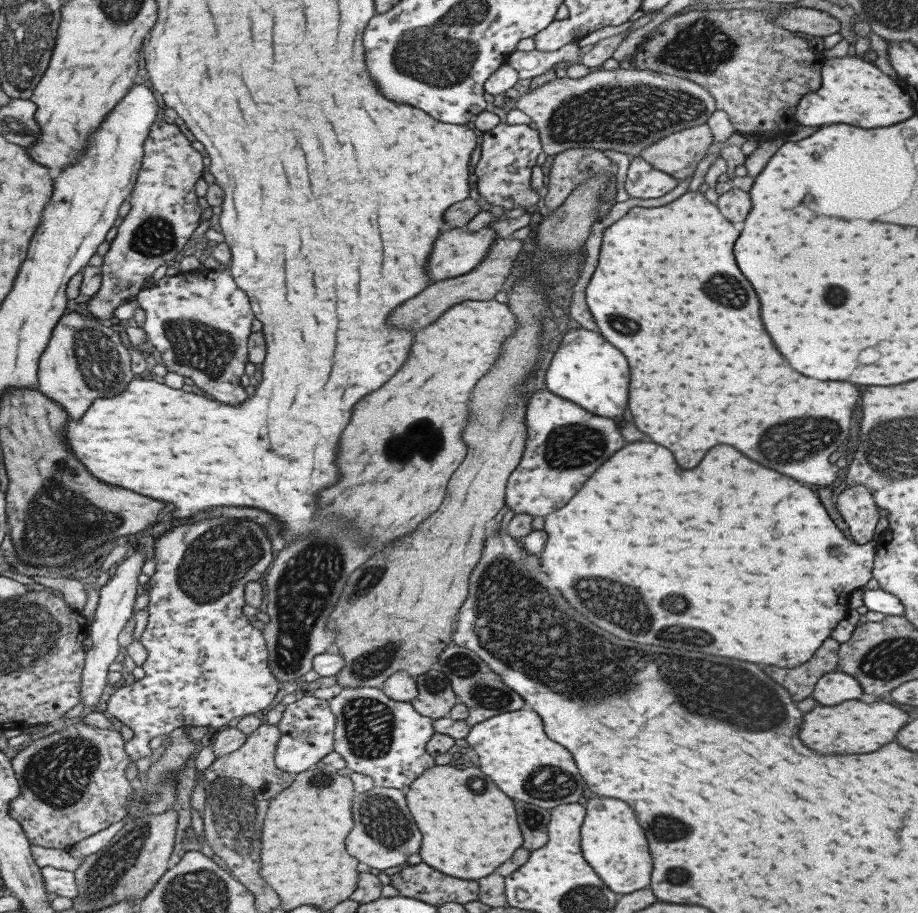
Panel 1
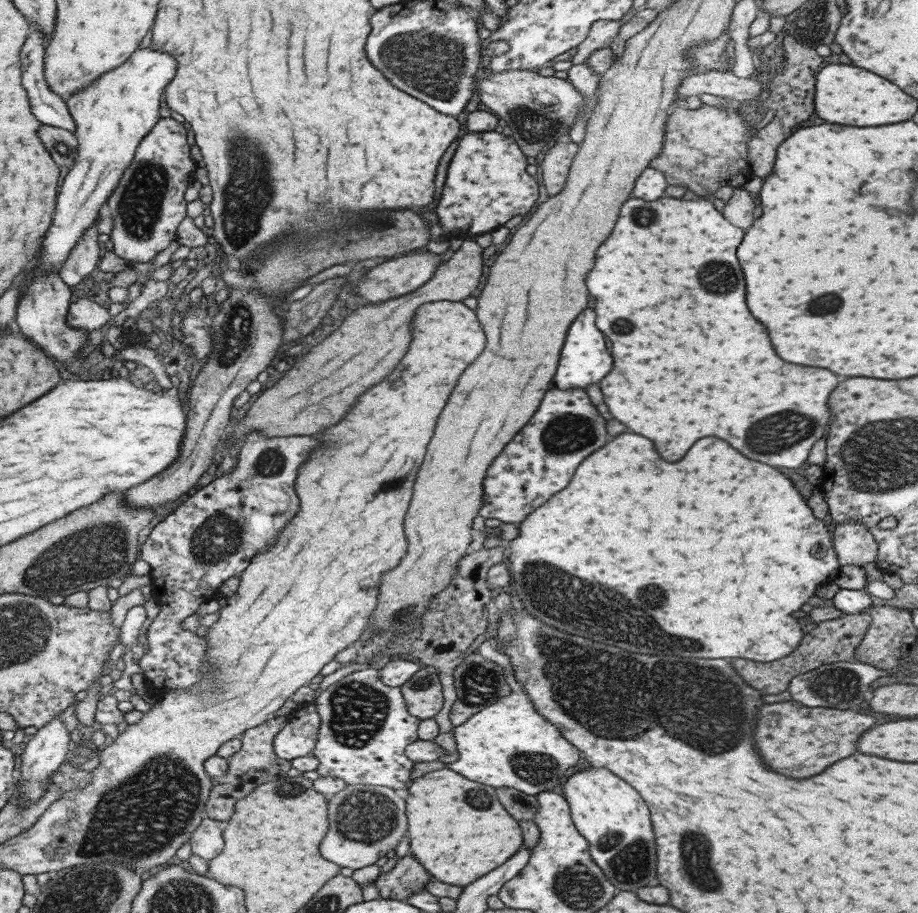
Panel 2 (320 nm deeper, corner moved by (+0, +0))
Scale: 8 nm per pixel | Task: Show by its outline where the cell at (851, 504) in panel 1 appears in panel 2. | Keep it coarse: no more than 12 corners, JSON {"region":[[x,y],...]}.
{"region":[[854,520],[836,525],[832,545],[840,566],[876,559],[877,545]]}

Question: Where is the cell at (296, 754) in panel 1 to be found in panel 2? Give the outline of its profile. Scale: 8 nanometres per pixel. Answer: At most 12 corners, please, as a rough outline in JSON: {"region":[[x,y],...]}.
{"region":[[295,710],[272,740],[279,760],[311,754],[320,719]]}

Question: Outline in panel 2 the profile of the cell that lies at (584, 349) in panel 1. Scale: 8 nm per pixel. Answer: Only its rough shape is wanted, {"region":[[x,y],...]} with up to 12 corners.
{"region":[[585,308],[571,322],[552,384],[583,389],[611,370]]}

